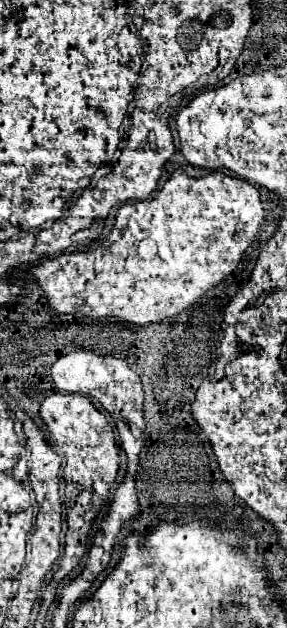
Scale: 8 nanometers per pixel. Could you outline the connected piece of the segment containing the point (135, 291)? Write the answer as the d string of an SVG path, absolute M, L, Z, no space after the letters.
M183 169L173 171L173 175L165 181L163 189L157 193L155 199L145 199L145 201L129 201L125 205L121 205L117 215L115 215L115 223L113 229L109 233L109 237L99 243L93 251L73 251L73 253L61 253L37 267L33 267L29 271L29 275L33 277L33 281L39 285L39 289L43 291L43 299L49 305L49 309L55 315L73 315L73 317L93 317L93 319L103 319L103 317L117 317L121 321L133 323L133 325L151 325L151 323L159 323L163 319L171 319L177 317L179 313L183 313L185 309L189 309L197 299L201 299L209 289L213 289L215 285L219 285L223 279L229 277L229 273L233 273L245 253L245 249L249 247L247 243L253 243L261 222L265 217L262 201L260 199L259 191L255 185L247 183L245 179L239 177L229 177L223 171L211 171L207 177L189 177Z

